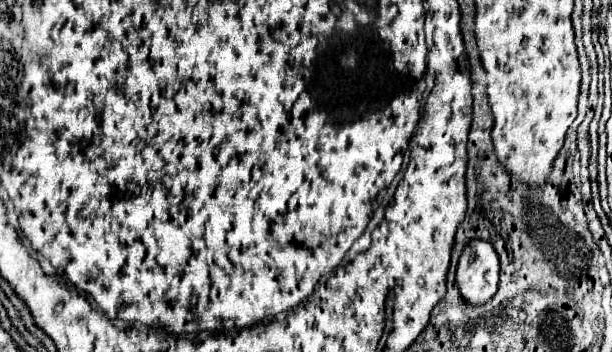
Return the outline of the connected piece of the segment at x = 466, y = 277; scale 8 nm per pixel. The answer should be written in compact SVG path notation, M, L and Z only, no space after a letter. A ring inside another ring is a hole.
M471 240L459 258L457 286L469 304L489 302L499 286L499 256L485 240Z

